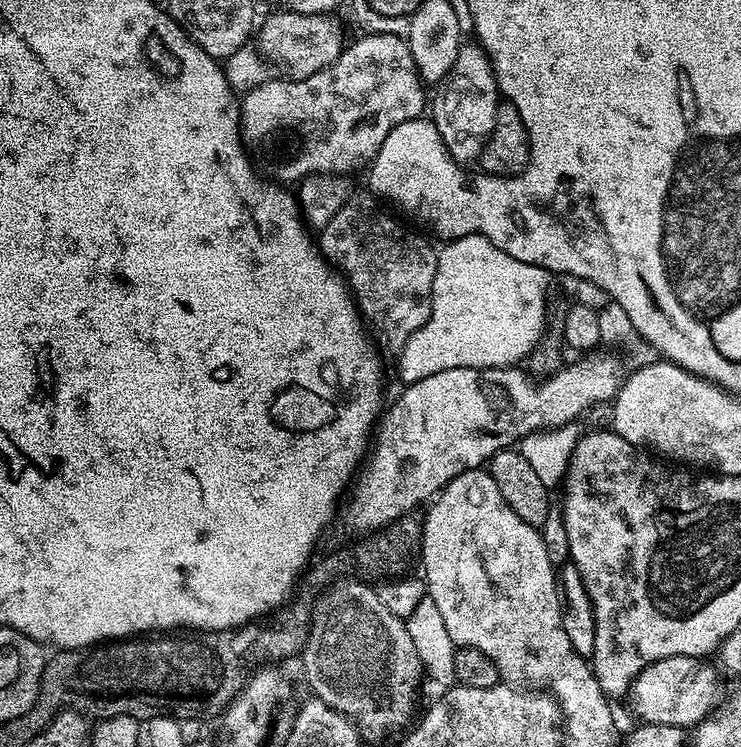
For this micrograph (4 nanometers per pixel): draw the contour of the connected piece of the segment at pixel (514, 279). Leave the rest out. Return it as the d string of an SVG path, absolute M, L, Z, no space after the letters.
M463 236L454 242L445 243L443 247L444 249L441 247L436 254L436 273L432 287L430 318L418 330L414 330L414 334L410 334L410 338L398 352L398 356L400 356L400 380L401 385L404 386L418 382L422 378L430 378L430 374L438 374L442 370L450 370L451 368L507 368L519 365L521 362L527 361L544 333L550 301L550 294L548 294L550 274L547 270L542 266L518 262L518 258L510 258L510 254L506 254L506 250L500 250L498 246L494 246L494 242L490 242L485 236Z

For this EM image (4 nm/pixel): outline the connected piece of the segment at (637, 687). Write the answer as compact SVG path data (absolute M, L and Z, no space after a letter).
M667 656L639 672L630 689L630 701L636 712L637 721L646 724L672 724L675 728L687 729L701 720L708 719L710 713L721 703L720 680L716 677L717 669L704 664L703 659L695 656Z

